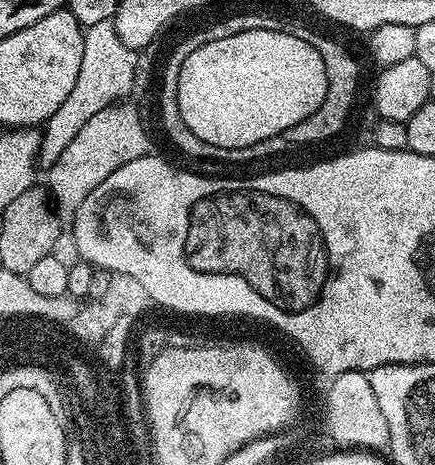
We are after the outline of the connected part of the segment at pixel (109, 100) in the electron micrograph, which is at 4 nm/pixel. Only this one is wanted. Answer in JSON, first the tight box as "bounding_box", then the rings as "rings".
{"bounding_box":[38,20,139,168],"rings":[[[101,20],[101,24],[86,27],[83,39],[85,52],[81,56],[81,72],[77,72],[77,80],[69,92],[69,97],[61,103],[61,108],[53,112],[41,130],[39,139],[38,165],[49,168],[65,152],[65,147],[81,132],[81,128],[101,108],[109,108],[128,97],[127,93],[135,86],[135,69],[139,62],[136,51],[130,50],[117,36],[117,28],[112,20]]]}

